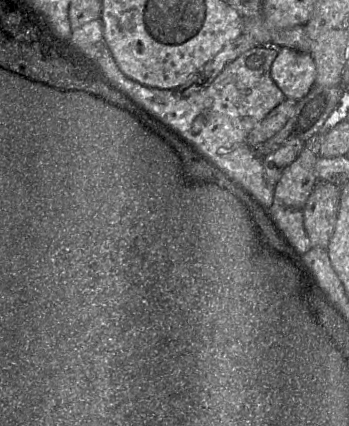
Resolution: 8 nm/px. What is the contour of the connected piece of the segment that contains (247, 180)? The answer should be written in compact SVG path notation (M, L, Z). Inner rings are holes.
M101 19L72 30L68 43L95 67L110 85L173 130L265 208L279 232L297 254L302 255L313 248L304 228L303 209L286 207L274 201L275 187L266 182L263 157L247 143L249 132L286 99L271 77L271 66L279 48L272 45L251 48L227 64L207 88L182 97L174 90L148 87L124 75L106 43ZM199 115L203 115L206 122L195 134L191 127Z

